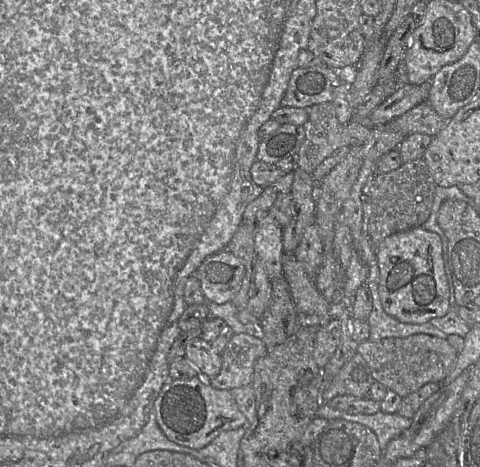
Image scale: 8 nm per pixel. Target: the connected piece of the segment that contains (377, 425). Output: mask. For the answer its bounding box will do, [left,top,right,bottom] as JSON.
[337,410,412,451]

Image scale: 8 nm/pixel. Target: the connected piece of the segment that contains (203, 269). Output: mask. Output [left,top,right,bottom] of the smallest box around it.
[192,250,245,304]

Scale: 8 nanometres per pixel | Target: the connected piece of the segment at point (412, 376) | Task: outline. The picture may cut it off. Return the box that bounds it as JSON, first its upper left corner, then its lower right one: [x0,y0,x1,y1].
[357,334,458,398]

